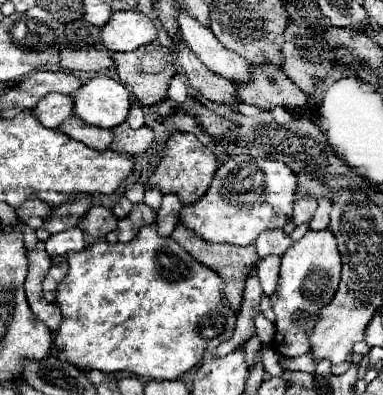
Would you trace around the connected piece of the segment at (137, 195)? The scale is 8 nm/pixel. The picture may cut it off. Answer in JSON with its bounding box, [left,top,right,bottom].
[124,183,144,203]

